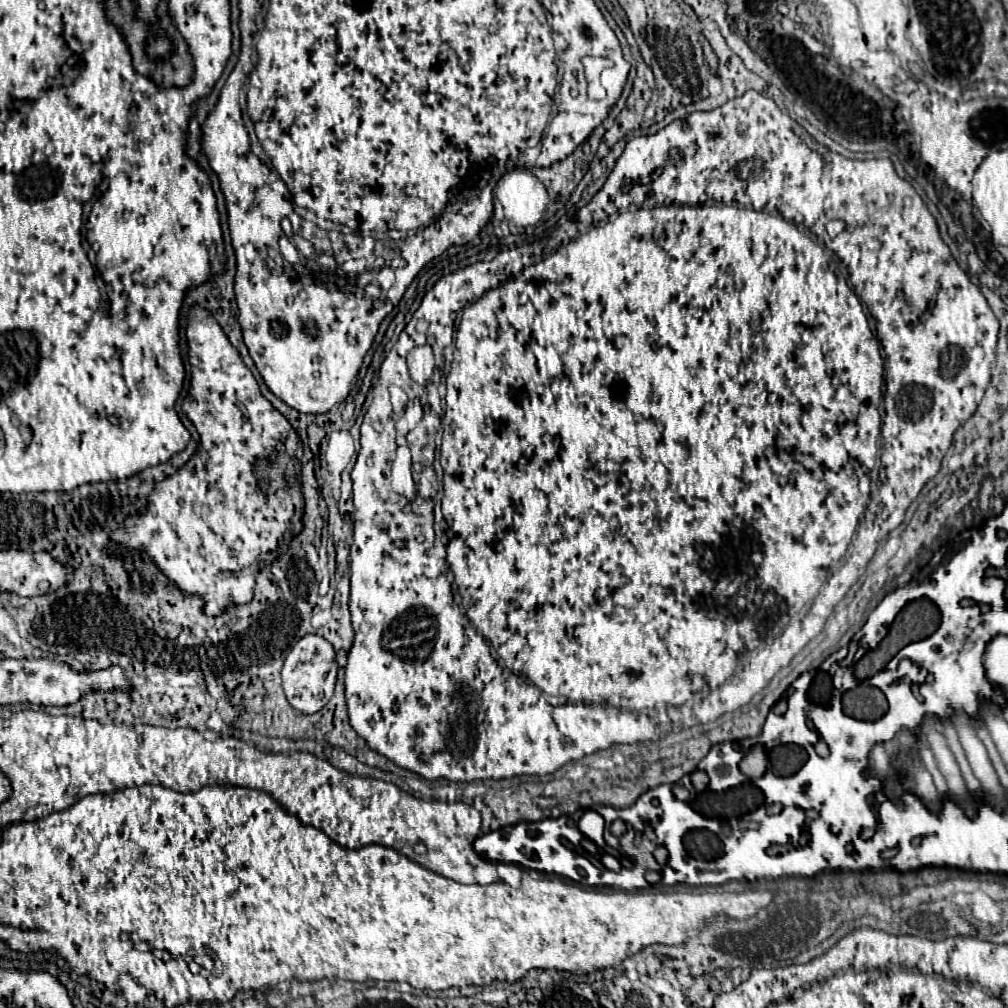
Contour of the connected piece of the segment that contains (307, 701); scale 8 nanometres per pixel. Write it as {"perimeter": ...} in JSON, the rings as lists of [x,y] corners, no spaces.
{"perimeter":[[[307,634],[287,654],[281,676],[283,676],[285,696],[291,702],[291,706],[303,714],[315,714],[317,710],[321,710],[329,702],[333,688],[335,688],[337,662],[335,662],[333,646],[319,634]]]}

